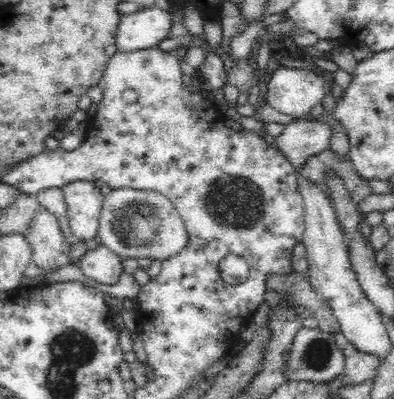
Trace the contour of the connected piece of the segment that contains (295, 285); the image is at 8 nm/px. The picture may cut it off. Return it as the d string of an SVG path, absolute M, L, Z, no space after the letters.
M296 271L289 274L271 274L265 280L265 287L273 292L277 290L277 292L291 294L297 305L304 306L313 312L313 317L319 321L321 331L332 333L340 330L331 310L310 285L307 274Z

